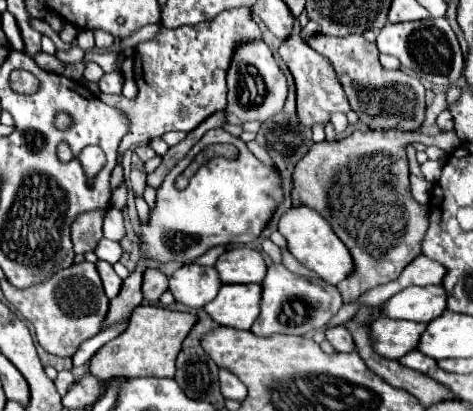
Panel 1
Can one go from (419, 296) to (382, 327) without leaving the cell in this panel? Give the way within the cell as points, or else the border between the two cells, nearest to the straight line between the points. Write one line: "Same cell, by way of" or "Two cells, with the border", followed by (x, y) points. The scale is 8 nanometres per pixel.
Two cells, with the border (382, 315), (392, 319), (417, 321), (418, 323), (427, 324)

